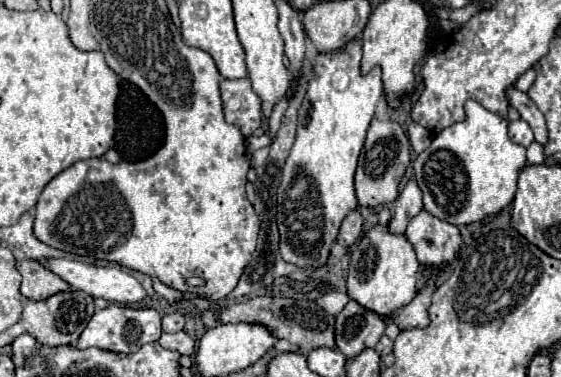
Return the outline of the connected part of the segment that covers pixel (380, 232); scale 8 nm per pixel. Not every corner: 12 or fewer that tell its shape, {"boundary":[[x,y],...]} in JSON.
{"boundary":[[391,211],[353,247],[347,295],[395,315],[421,269],[411,243],[389,233]]}

